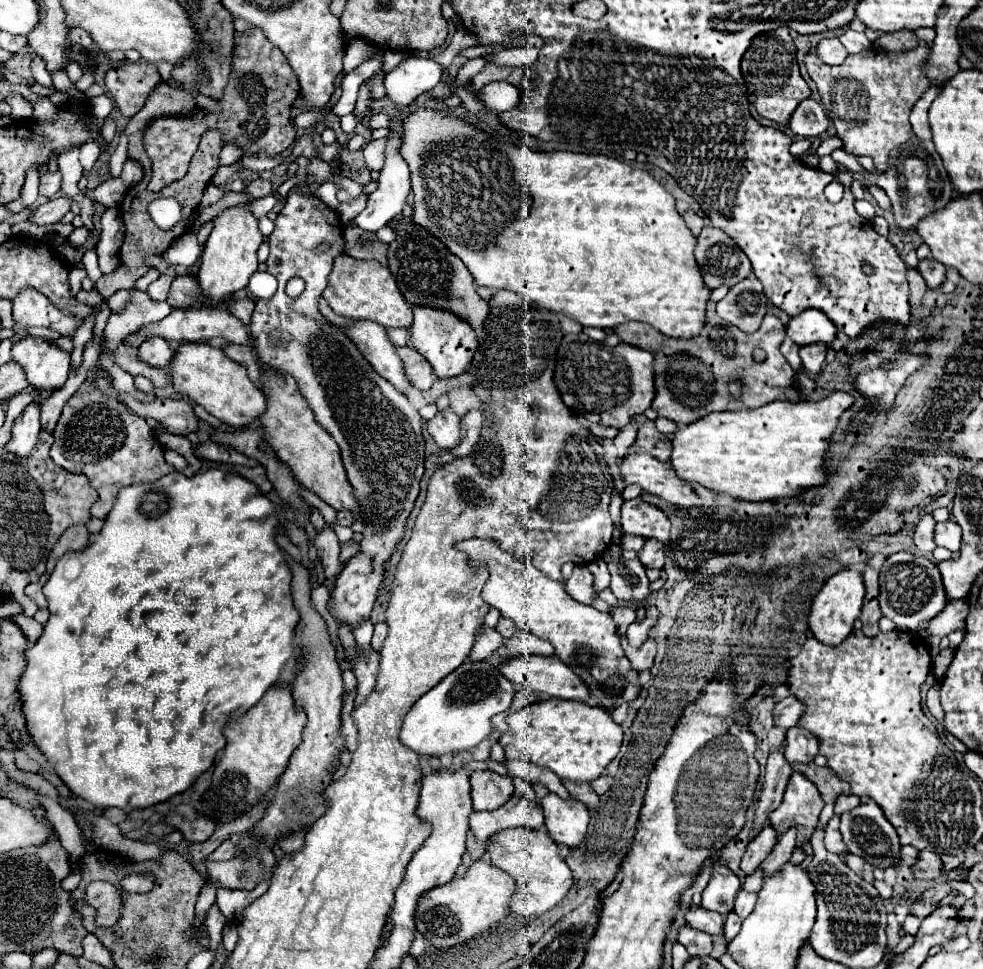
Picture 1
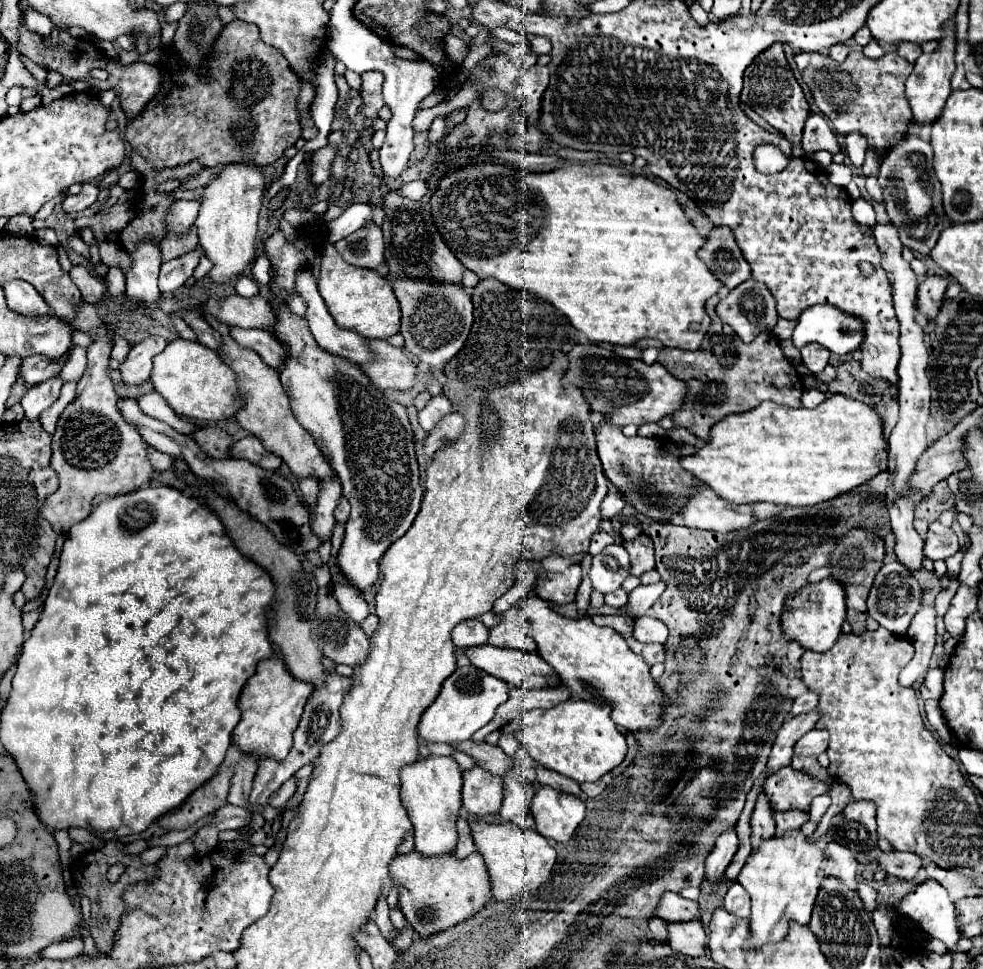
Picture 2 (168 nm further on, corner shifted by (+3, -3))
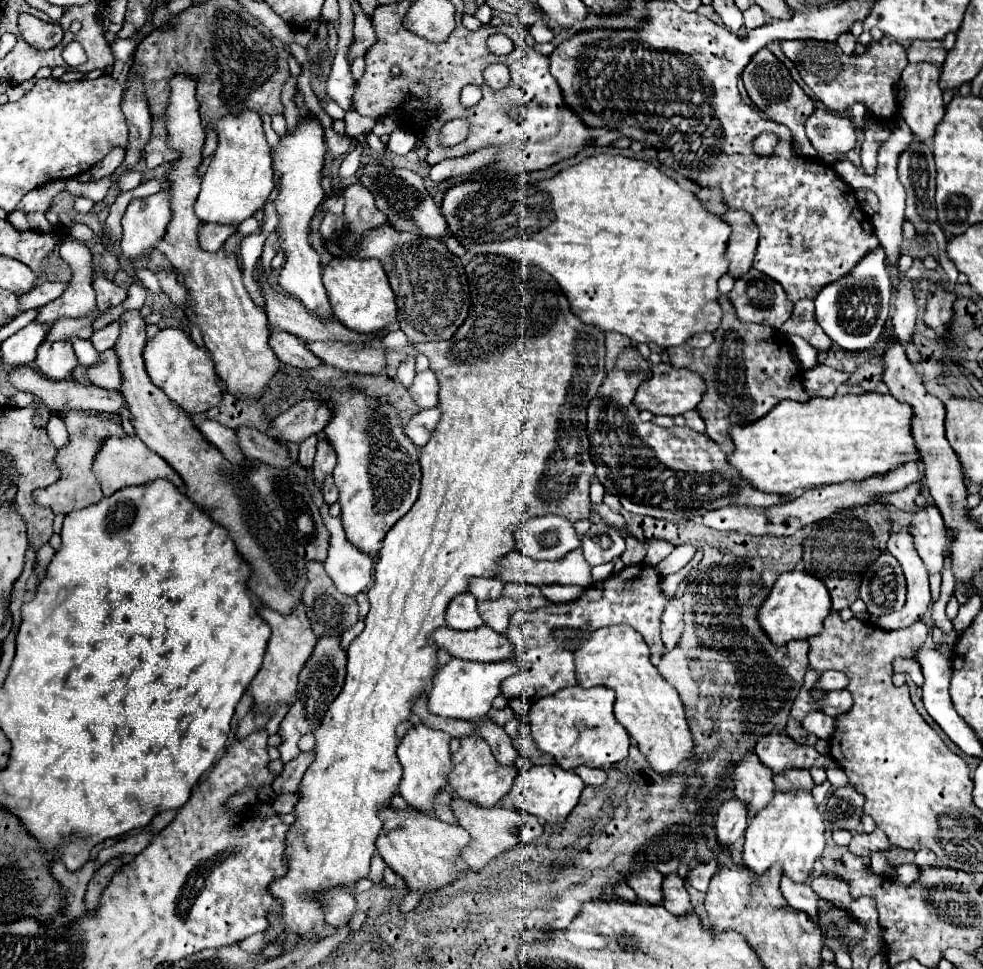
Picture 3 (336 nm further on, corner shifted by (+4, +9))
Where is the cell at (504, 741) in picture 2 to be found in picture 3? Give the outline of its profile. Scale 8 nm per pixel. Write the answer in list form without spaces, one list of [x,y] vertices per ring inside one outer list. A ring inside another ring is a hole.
[[[504,707],[504,709],[492,709],[490,713],[488,713],[488,717],[490,719],[494,719],[494,723],[498,723],[498,725],[504,725],[510,717],[514,715],[514,711],[512,711],[512,707]]]

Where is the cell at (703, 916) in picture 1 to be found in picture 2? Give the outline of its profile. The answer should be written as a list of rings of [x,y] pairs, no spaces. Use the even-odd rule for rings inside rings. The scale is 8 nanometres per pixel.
[[[665,893],[655,915],[665,919],[667,923],[679,923],[679,921],[699,919],[701,909],[699,909],[699,901],[689,901],[677,893]]]

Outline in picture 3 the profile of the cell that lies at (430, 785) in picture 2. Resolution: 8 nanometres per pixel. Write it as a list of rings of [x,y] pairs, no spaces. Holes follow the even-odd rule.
[[[414,725],[412,729],[408,729],[404,739],[400,741],[398,759],[404,767],[404,775],[402,775],[402,783],[400,783],[398,791],[408,801],[410,807],[432,813],[432,801],[436,797],[436,791],[446,789],[448,773],[452,769],[448,741],[450,741],[450,735],[446,731],[436,731],[426,725]]]

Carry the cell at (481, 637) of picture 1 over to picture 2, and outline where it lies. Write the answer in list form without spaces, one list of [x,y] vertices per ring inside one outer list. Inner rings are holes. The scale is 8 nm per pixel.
[[[469,619],[469,621],[459,623],[459,625],[453,629],[451,637],[453,637],[455,647],[461,649],[461,651],[465,651],[465,649],[469,649],[469,647],[485,645],[485,643],[487,643],[487,637],[489,637],[489,631],[487,631],[487,627],[485,627],[481,621]]]

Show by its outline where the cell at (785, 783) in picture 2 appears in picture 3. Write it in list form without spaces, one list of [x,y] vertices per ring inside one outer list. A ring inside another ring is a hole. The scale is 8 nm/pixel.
[[[772,731],[772,735],[764,735],[764,739],[756,743],[756,755],[774,773],[782,773],[794,767],[796,769],[810,769],[812,765],[828,767],[832,761],[828,757],[822,757],[814,747],[800,745],[780,731]]]

